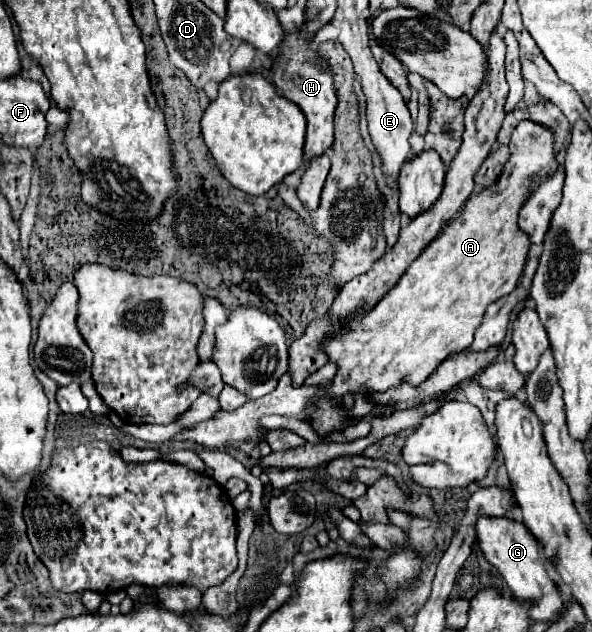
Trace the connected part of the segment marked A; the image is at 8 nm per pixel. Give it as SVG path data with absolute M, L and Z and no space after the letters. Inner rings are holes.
M522 120L512 132L510 158L504 164L504 170L498 176L496 184L478 194L472 194L466 200L460 214L454 220L446 222L446 226L442 226L438 236L406 268L398 284L372 310L368 310L360 320L356 320L348 334L340 334L326 342L326 354L338 364L338 374L334 376L328 388L328 398L316 400L318 410L314 414L312 428L320 436L326 436L332 430L342 430L346 424L350 424L350 420L362 420L376 414L384 414L386 410L370 406L370 402L366 400L368 390L384 392L390 386L398 386L402 380L410 382L412 386L424 382L426 376L432 374L444 358L470 346L476 328L482 324L486 308L516 288L530 252L530 236L518 228L516 220L520 214L520 206L532 194L532 184L552 178L558 170L554 140L556 134L550 128L532 120ZM346 392L352 392L356 396L350 416L348 410L342 410L338 406L338 400Z

